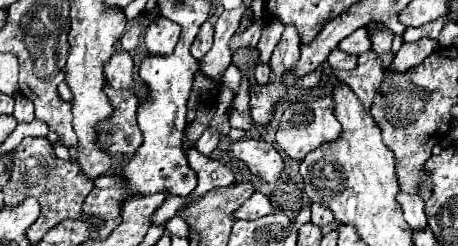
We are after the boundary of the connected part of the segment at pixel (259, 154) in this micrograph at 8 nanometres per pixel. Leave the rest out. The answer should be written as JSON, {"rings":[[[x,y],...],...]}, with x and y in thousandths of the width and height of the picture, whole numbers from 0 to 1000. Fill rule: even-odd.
{"rings":[[[568,565],[515,573],[498,598],[498,630],[533,654],[555,711],[587,744],[600,744],[620,695],[620,638],[611,614]]]}

